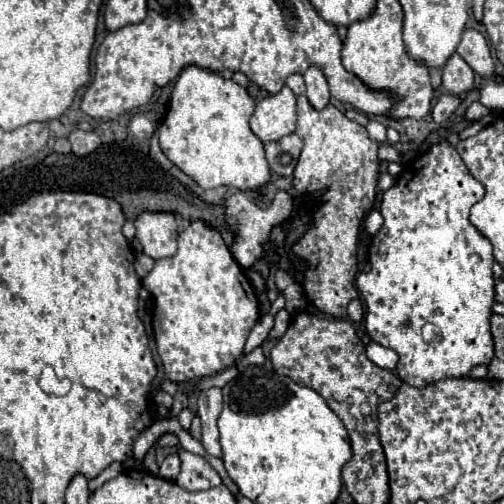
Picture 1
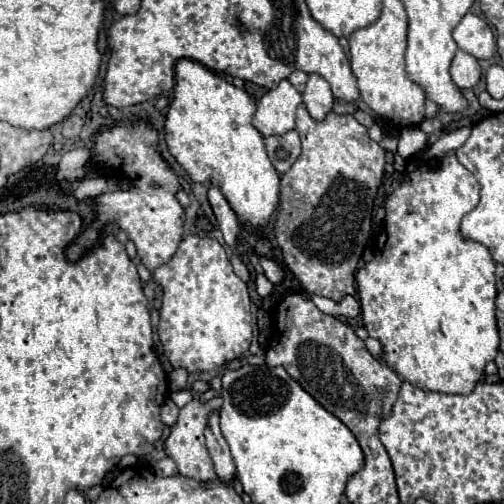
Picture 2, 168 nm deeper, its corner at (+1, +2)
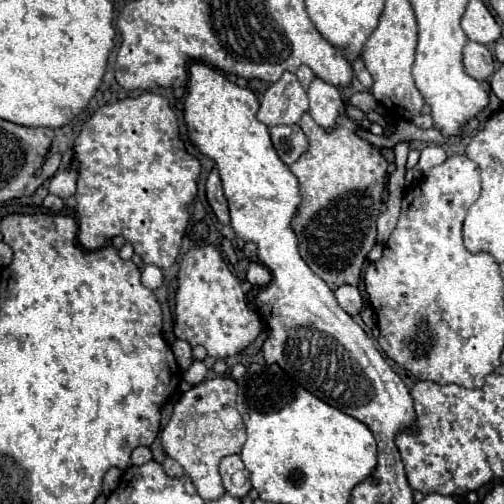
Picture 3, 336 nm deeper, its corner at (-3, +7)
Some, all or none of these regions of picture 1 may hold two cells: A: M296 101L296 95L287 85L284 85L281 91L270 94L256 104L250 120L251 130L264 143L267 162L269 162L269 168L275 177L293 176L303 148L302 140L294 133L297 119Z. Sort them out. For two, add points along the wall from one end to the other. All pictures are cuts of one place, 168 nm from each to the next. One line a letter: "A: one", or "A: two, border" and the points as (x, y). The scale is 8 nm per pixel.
A: two, border (293, 132), (278, 139), (264, 144)

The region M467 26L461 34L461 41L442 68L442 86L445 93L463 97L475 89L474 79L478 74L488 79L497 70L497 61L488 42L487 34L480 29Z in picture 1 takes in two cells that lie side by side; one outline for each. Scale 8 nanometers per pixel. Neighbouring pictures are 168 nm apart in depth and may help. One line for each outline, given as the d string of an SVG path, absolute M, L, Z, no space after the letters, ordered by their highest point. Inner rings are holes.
M467 26L461 34L456 52L473 68L473 72L488 79L495 75L498 63L495 61L487 34L481 29L480 32Z
M456 52L449 57L442 68L442 86L445 93L463 97L466 92L475 89L476 73L473 68Z

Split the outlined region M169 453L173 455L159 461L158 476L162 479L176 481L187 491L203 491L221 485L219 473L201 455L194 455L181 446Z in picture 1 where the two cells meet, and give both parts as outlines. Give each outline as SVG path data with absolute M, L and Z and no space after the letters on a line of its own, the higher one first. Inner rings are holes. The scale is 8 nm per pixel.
M178 446L181 468L175 481L187 491L203 491L221 485L221 477L209 462Z
M176 450L169 453L173 453L173 455L165 457L165 461L162 461L162 459L159 461L160 467L158 476L168 481L175 481L179 476L181 461Z

